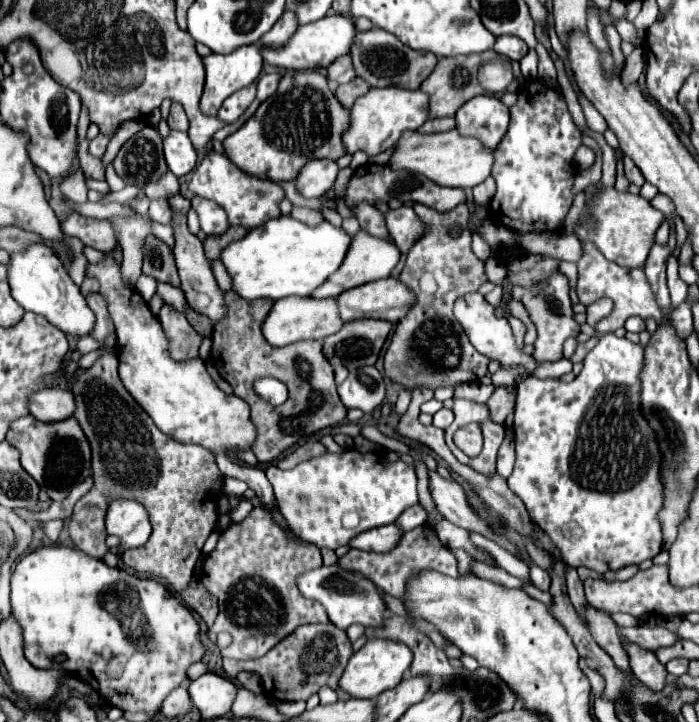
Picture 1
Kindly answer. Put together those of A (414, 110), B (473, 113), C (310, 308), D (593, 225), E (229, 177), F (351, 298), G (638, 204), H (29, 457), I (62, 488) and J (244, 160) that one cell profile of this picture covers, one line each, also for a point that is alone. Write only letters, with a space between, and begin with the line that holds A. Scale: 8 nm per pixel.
A
B
C
D G
E
F
H I
J

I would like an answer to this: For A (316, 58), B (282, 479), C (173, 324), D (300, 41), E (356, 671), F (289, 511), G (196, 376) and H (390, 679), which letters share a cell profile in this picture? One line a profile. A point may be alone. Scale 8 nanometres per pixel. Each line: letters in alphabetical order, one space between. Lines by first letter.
A D
B F
C
E H
G

